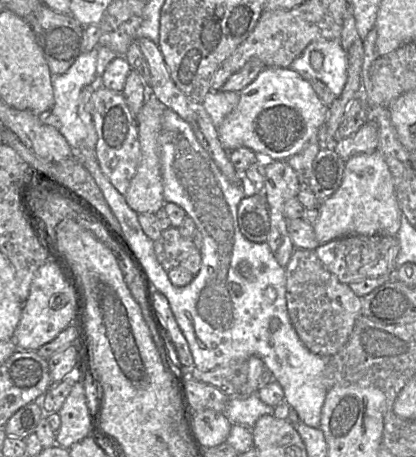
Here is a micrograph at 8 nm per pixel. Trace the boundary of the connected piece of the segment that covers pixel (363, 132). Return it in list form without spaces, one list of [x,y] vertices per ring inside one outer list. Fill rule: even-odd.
[[[374,120],[366,122],[355,134],[335,141],[333,150],[344,160],[362,154],[372,153],[378,146],[378,126]]]

